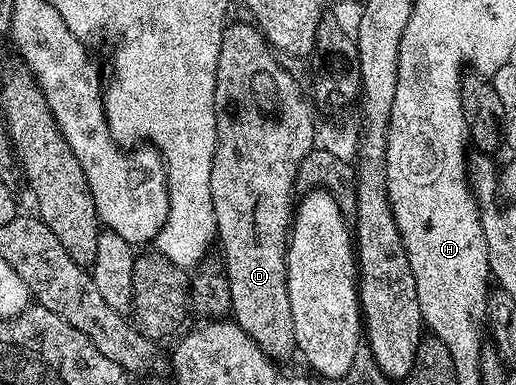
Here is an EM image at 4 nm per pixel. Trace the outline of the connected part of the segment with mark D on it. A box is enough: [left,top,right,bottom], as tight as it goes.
[211,20,318,363]

